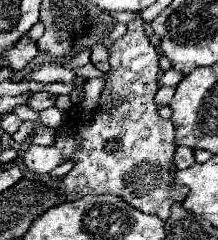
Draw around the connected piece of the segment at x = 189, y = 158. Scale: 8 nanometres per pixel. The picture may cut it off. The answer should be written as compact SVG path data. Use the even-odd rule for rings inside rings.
M179 146L179 148L175 150L175 166L177 166L179 170L185 170L185 168L189 168L189 166L193 166L193 164L195 164L193 150L191 150L191 148L185 148L185 146Z

